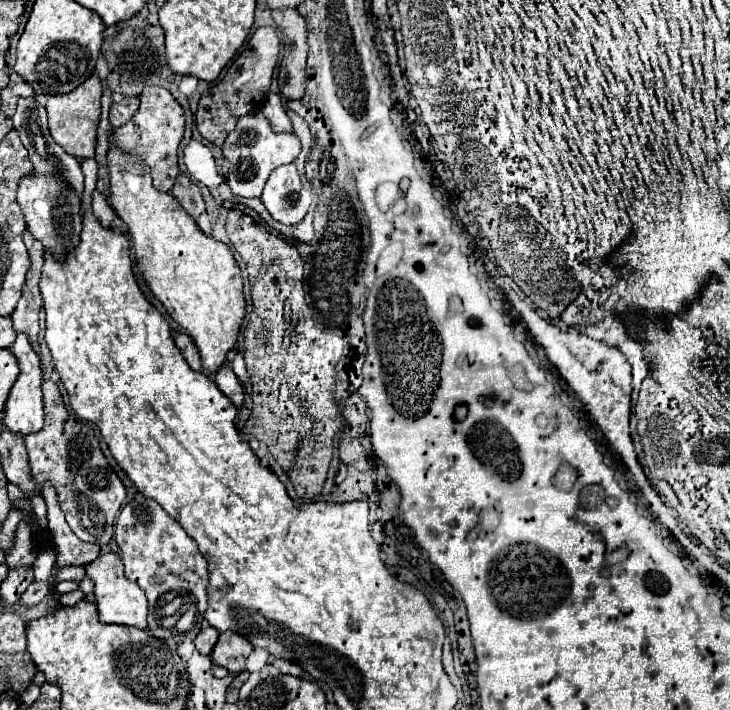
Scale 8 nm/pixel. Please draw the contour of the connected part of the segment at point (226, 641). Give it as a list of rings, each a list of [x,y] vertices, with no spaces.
[[[224,631],[218,637],[218,643],[212,651],[212,661],[220,667],[226,667],[230,673],[246,671],[246,659],[254,651],[252,643],[238,633]]]

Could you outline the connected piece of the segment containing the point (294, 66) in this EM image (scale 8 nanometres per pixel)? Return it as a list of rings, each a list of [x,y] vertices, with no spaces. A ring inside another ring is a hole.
[[[284,7],[272,11],[272,17],[284,33],[284,57],[280,63],[278,85],[286,99],[302,99],[306,89],[306,21],[298,9]]]

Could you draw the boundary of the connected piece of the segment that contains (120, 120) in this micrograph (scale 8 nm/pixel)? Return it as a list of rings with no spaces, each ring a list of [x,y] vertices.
[[[124,97],[120,103],[114,103],[110,107],[110,123],[112,127],[122,127],[126,125],[132,115],[136,113],[138,109],[138,97]]]

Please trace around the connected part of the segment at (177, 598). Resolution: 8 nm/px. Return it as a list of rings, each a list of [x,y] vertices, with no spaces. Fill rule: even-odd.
[[[136,495],[120,511],[116,525],[118,555],[124,561],[126,577],[136,581],[148,597],[148,631],[168,643],[182,643],[186,637],[196,639],[202,629],[208,603],[208,569],[206,559],[188,533],[154,501]]]

